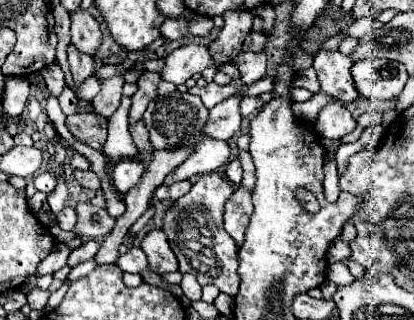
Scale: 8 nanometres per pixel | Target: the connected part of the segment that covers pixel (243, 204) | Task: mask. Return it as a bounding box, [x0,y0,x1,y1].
[224,187,252,247]

